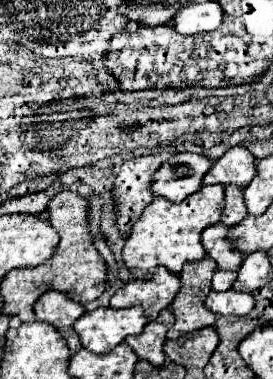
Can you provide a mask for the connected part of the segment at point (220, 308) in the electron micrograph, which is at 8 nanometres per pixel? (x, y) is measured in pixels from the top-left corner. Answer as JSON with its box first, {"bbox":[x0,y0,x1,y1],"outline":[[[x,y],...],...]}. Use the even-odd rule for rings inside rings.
{"bbox":[205,290,255,316],"outline":[[[211,290],[205,300],[205,306],[219,316],[227,316],[227,314],[247,316],[255,306],[255,298],[251,294],[241,294],[235,290],[225,290],[225,292]]]}

